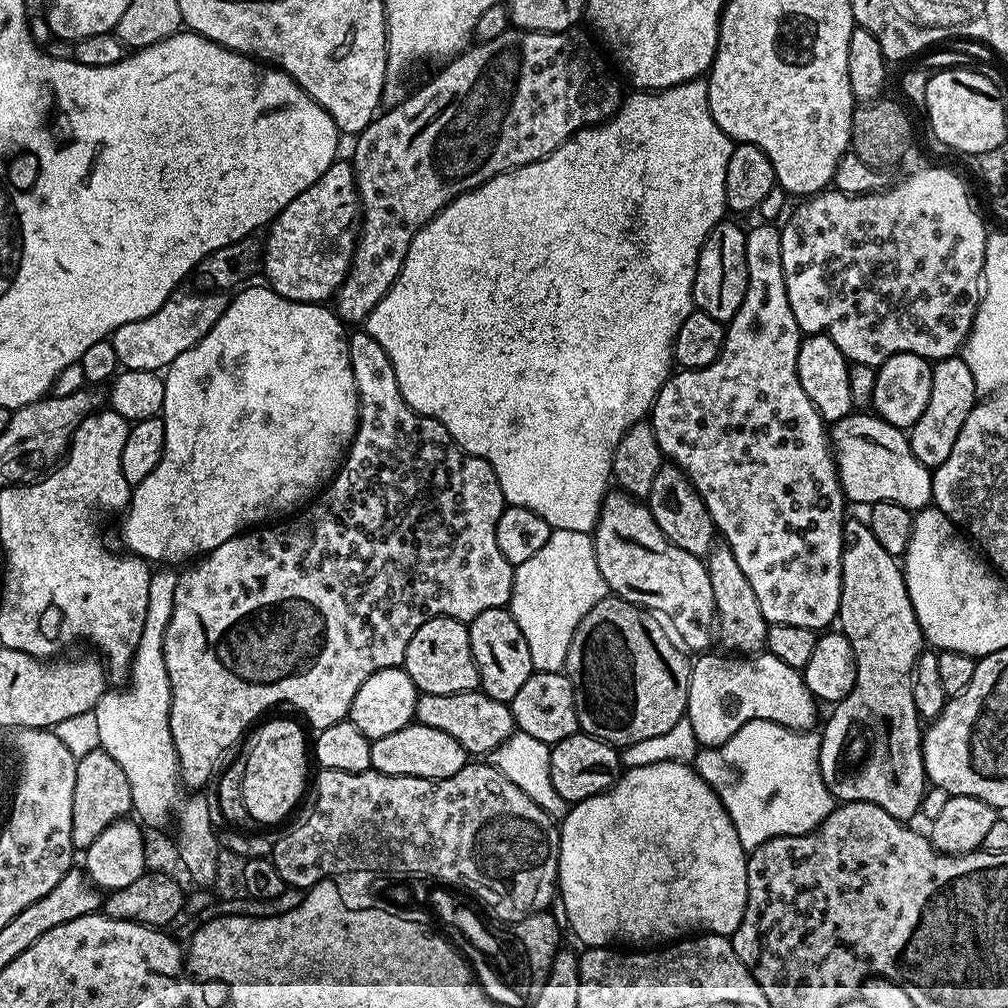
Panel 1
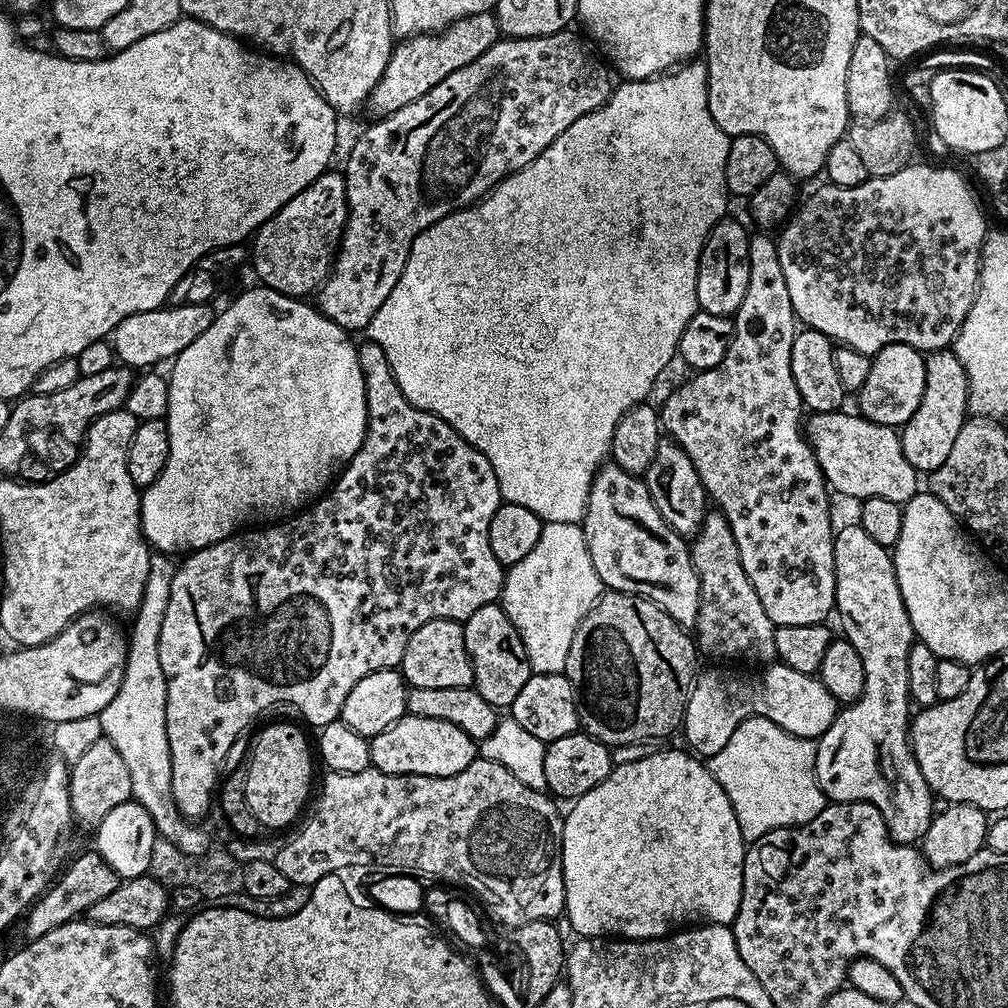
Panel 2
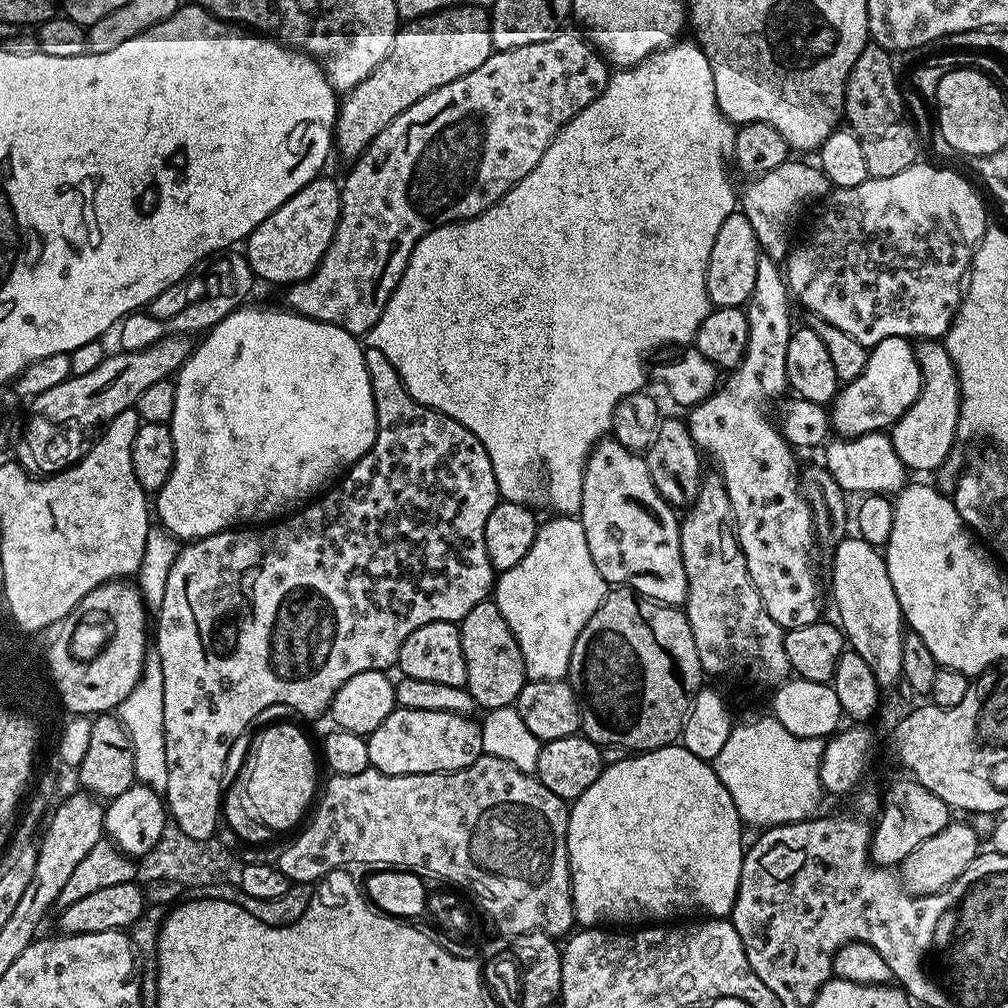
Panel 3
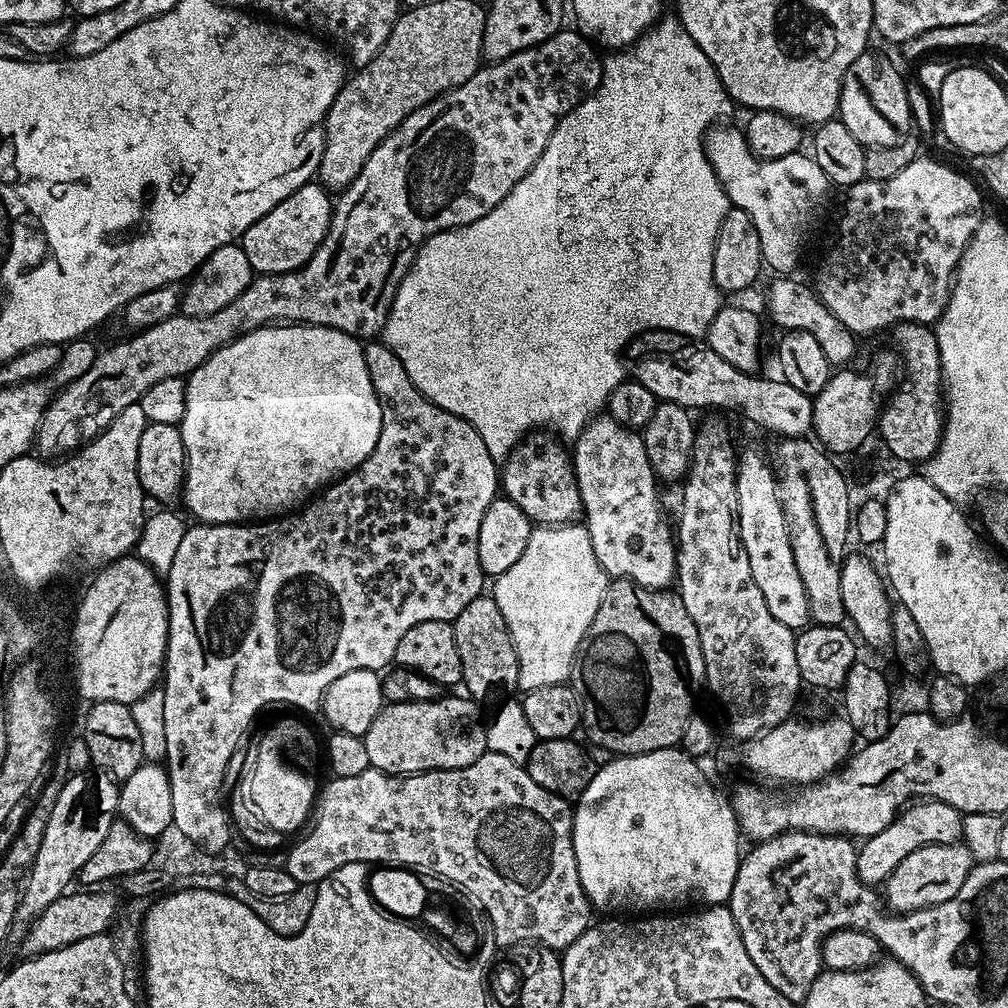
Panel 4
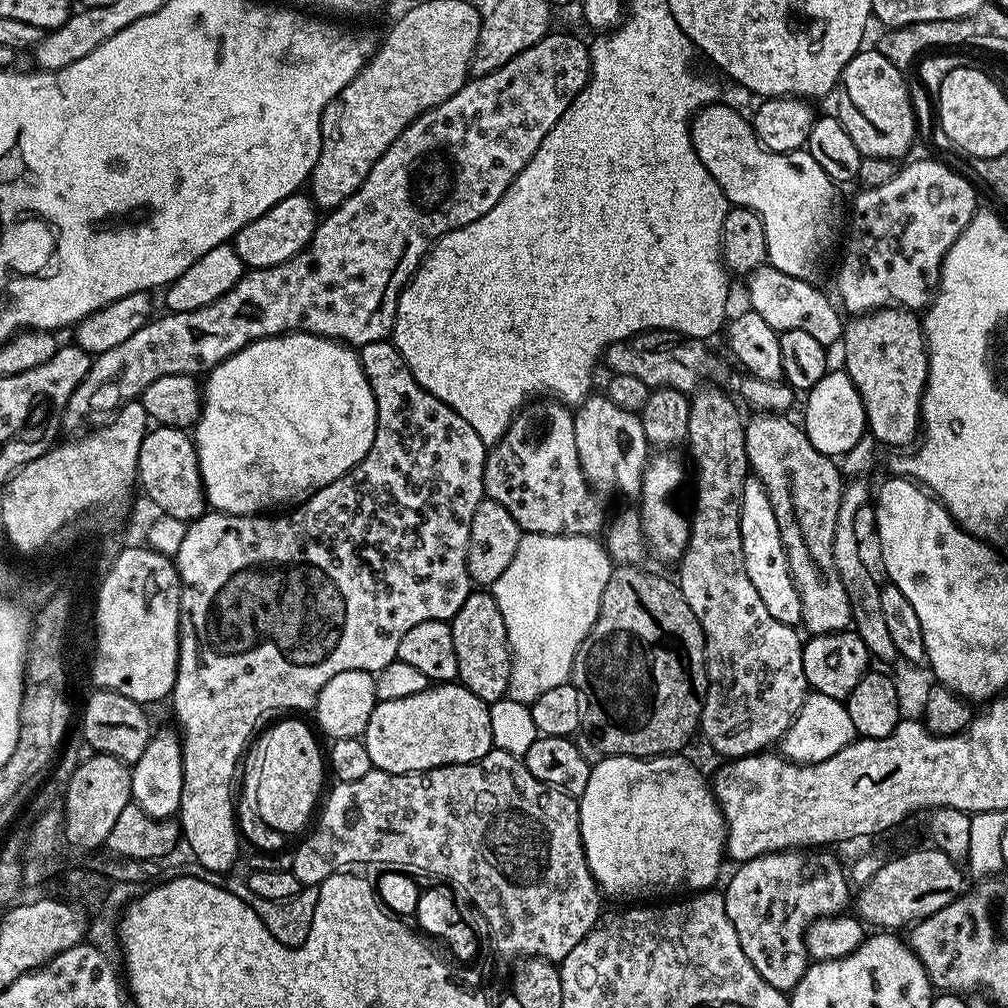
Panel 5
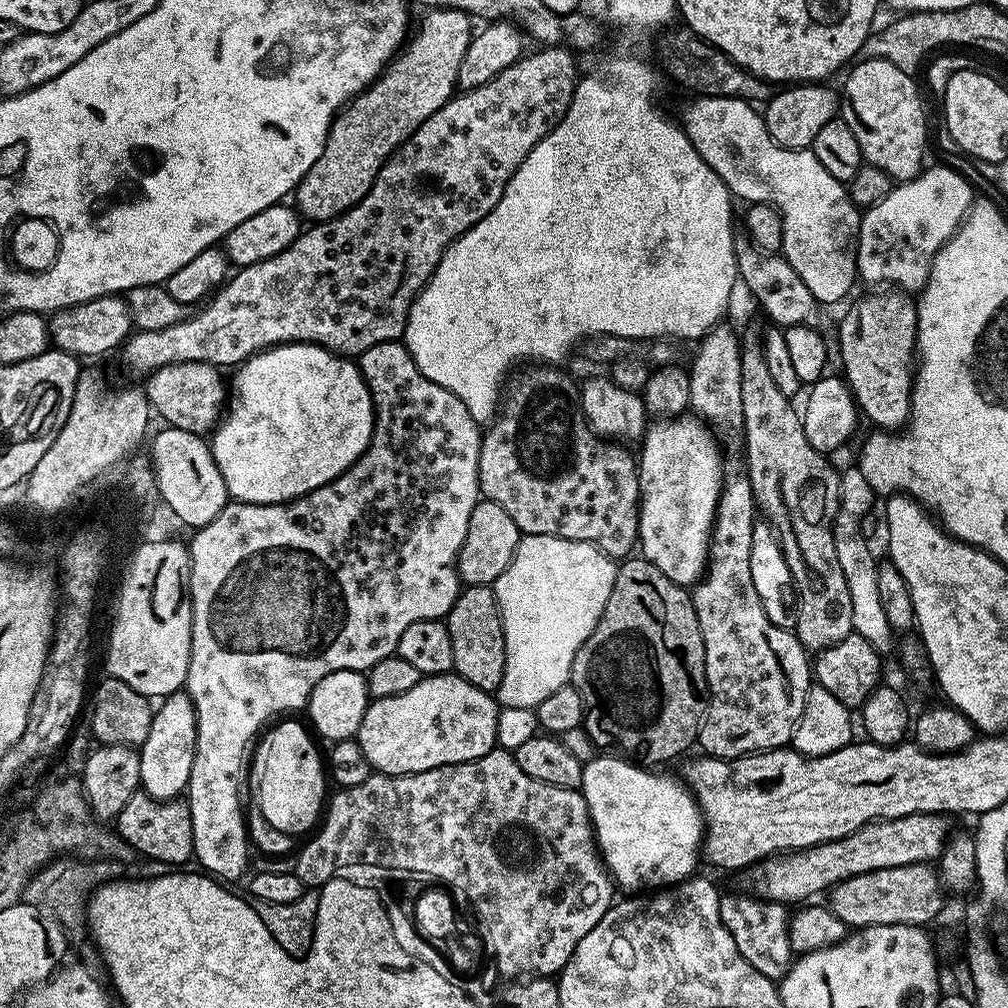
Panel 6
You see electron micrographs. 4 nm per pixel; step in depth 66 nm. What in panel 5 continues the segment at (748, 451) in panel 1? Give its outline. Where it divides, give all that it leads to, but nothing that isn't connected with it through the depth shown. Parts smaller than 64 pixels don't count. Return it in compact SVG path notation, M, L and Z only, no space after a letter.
M749 478L744 482L744 503L740 510L740 525L742 554L746 558L746 574L750 578L750 583L754 585L754 590L758 590L758 598L762 598L766 611L778 622L799 625L802 618L802 599L798 598L798 590L794 586L790 562L786 558L782 534L778 530L778 518L774 518L774 506L770 506L770 498L762 482L757 478Z

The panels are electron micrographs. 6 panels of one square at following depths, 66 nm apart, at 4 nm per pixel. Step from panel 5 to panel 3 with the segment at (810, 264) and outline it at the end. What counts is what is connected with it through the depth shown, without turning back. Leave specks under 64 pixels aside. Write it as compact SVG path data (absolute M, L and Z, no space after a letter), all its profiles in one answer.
M789 158L782 166L774 166L764 176L757 176L747 181L744 192L739 193L738 204L746 218L750 218L750 226L754 226L754 234L760 243L763 255L780 262L787 257L788 249L793 243L792 227L796 219L803 214L816 199L827 197L830 191L828 179L815 163L803 164L800 158Z

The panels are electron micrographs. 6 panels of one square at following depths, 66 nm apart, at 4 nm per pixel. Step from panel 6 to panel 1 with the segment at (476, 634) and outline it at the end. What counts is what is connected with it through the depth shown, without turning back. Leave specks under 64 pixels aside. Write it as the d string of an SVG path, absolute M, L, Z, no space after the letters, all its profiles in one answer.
M495 608L482 610L478 618L468 624L470 634L470 650L474 654L474 662L478 666L480 675L480 688L490 698L510 702L518 690L522 690L526 678L533 674L530 658L530 649L523 637L522 630L518 628L508 608Z

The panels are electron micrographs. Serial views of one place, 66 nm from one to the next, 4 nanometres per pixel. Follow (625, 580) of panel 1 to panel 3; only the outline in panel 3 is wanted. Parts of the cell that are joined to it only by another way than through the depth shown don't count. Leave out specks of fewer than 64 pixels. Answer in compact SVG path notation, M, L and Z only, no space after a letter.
M611 438L597 442L584 464L578 519L585 528L594 565L609 586L630 588L640 596L657 600L659 604L680 606L688 599L686 566L682 562L680 545L681 517L677 509L667 504L658 490L654 490L654 482L650 482L650 470L643 455L626 450L626 446Z

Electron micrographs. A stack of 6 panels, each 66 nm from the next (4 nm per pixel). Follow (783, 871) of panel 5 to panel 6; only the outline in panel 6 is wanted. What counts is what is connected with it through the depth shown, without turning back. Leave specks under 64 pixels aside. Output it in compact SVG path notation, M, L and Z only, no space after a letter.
M755 895L720 897L720 913L726 930L730 930L730 938L734 938L734 946L766 978L773 982L783 980L788 969L792 967L794 953L792 951L792 933L790 931L790 912L783 904L772 900L757 898Z

